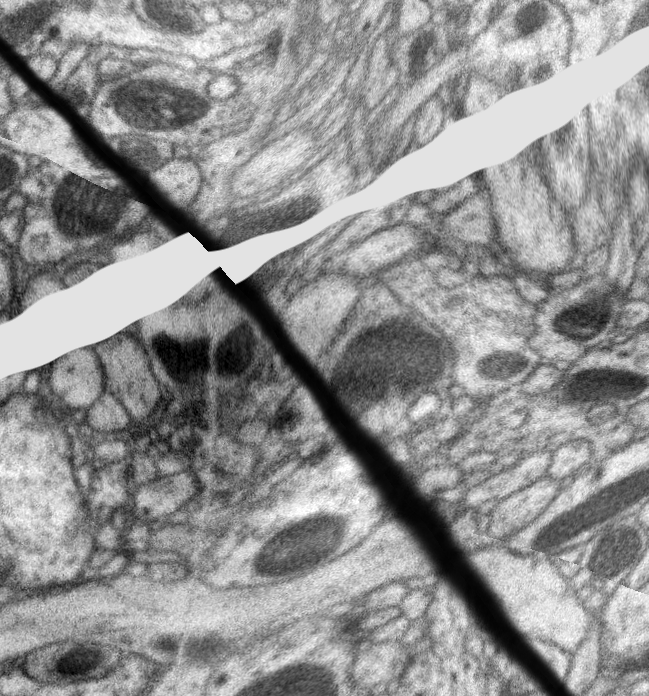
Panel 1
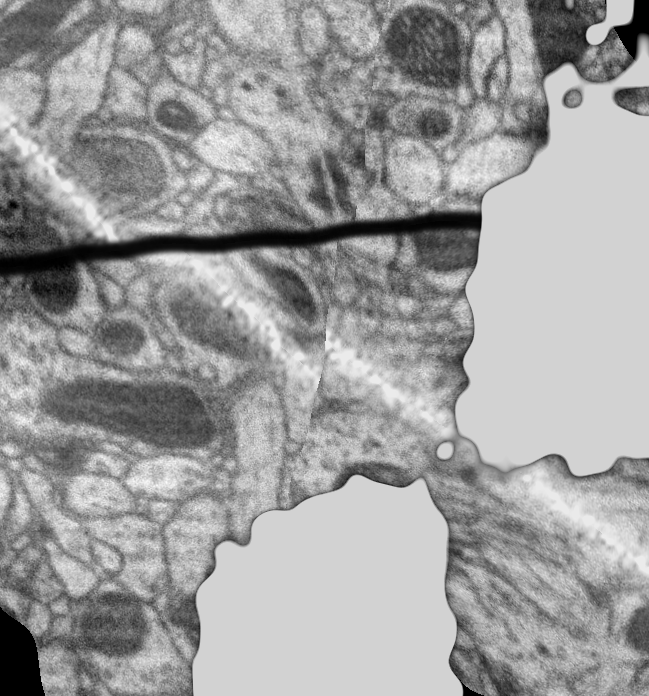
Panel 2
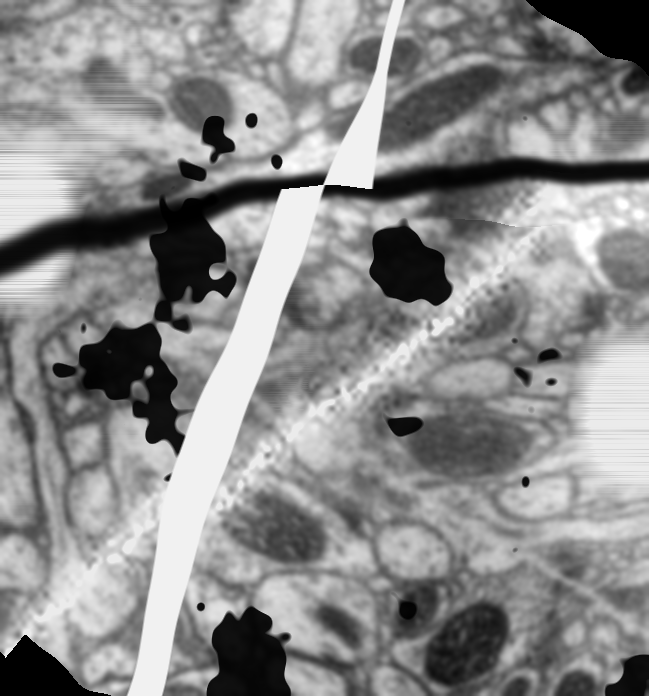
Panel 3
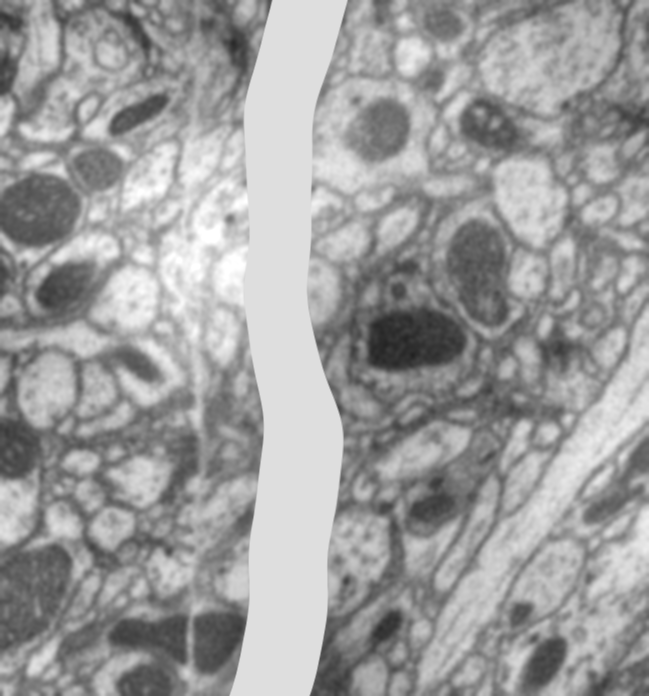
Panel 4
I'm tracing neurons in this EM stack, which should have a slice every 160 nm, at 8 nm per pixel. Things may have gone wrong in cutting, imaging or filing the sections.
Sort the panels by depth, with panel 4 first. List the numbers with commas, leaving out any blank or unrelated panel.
4, 1, 3, 2

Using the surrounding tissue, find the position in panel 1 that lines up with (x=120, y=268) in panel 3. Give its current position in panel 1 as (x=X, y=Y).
(x=226, y=509)

